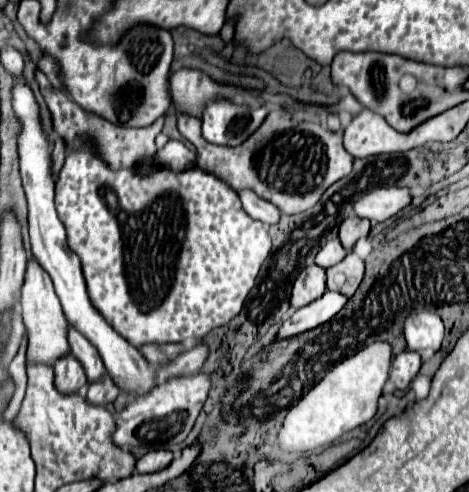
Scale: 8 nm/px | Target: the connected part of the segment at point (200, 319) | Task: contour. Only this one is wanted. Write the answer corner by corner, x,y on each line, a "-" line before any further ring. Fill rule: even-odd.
87,136
79,138
77,146
65,158
61,174
55,182
55,208
57,208
59,220
63,222
63,226
67,230
69,248
73,252
77,252
77,256
81,260
85,284
89,288
89,298
93,300
93,306
101,312
101,316
105,316
105,320
109,320
109,326
119,336
129,340
129,344
133,344
135,348
141,348
145,344
167,344
167,342
185,342
187,338
203,338
211,330
225,326
231,318
235,318
241,312
243,302
255,284
259,268
271,252
271,238
267,234
267,226
253,220
241,208
241,200
239,200
237,192
227,182
217,178
215,174
203,172
201,168
191,168
191,170
183,170
183,172
159,168
157,172
151,172
145,176
137,176
131,168
121,170
121,172
111,172
107,168
107,164
97,156
97,152

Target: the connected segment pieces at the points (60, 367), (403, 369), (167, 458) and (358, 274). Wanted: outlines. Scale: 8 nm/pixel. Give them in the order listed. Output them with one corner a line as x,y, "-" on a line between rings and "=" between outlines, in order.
65,356
57,360
53,372
55,372
57,388
61,388
61,392
79,392
87,384
83,366
73,356
=
401,352
393,358
393,366
391,366
391,382
395,384
397,390
407,390
411,380
417,376
421,368
421,356
417,352
=
153,450
147,452
143,458
137,460
137,472
139,474
151,474
161,468
165,468
173,460
173,452
169,450
=
349,252
343,262
327,270
327,290
341,292
343,296
351,298
363,280
363,268
363,260
357,254

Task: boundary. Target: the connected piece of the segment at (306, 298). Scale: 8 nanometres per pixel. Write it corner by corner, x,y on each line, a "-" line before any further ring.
319,266
305,268
293,282
293,294
289,298
289,304
291,308
303,308
309,302
317,300
323,292
325,292
325,270

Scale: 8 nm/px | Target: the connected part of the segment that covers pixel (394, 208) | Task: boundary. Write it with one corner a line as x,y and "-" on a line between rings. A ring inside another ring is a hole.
375,188
353,202
355,214
361,218
369,218
375,222
385,222
395,216
399,210
411,204
409,188

